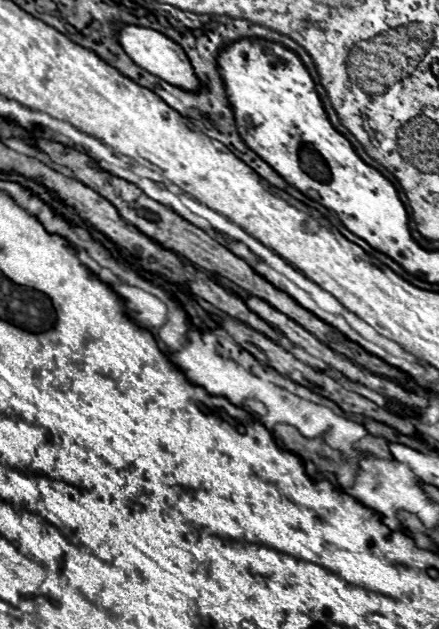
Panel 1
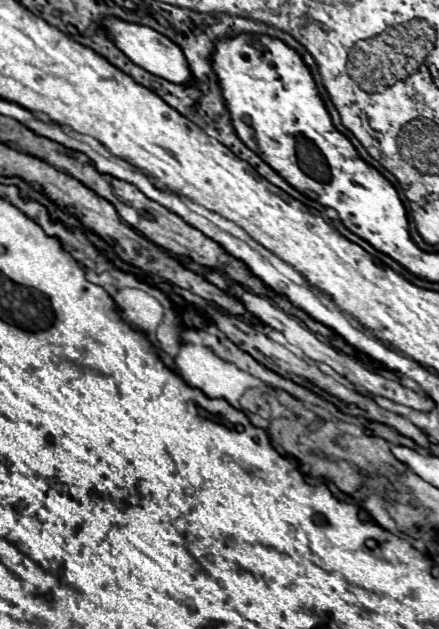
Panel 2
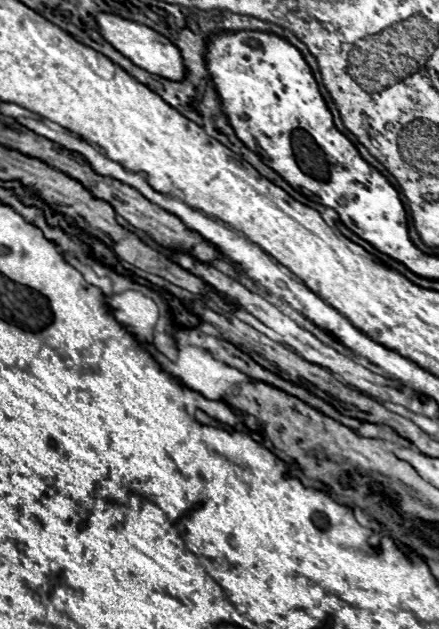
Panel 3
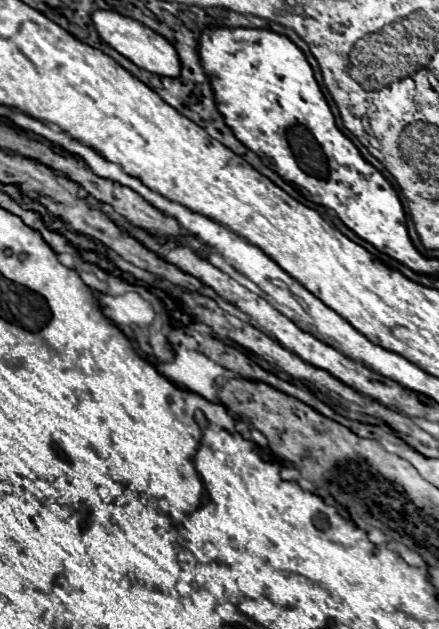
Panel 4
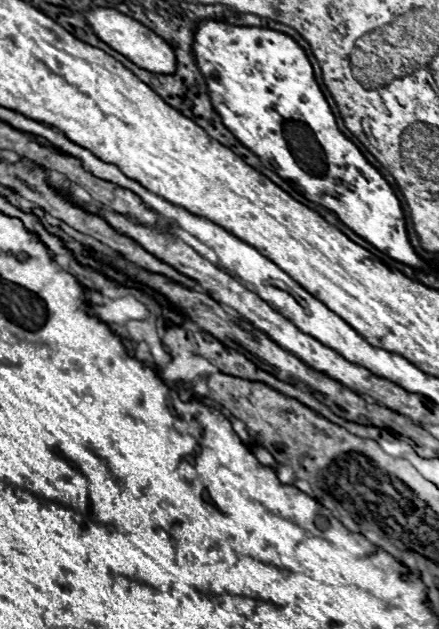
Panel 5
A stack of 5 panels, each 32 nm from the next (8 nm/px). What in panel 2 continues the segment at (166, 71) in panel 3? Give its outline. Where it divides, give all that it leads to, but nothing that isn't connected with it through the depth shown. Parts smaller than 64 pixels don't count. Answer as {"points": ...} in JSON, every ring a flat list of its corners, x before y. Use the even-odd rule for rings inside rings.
{"points":[[108,18,104,20,104,24,110,30,110,38,114,40,114,44,140,68,148,70,154,76,160,76,172,84,184,84,184,86,192,86,194,78,190,72,190,66,186,62,186,56,182,52,180,46,176,46,172,40,168,40,166,36,162,36,160,32,148,28,148,26,140,26,140,24,130,24,130,22,122,22,116,18]]}

